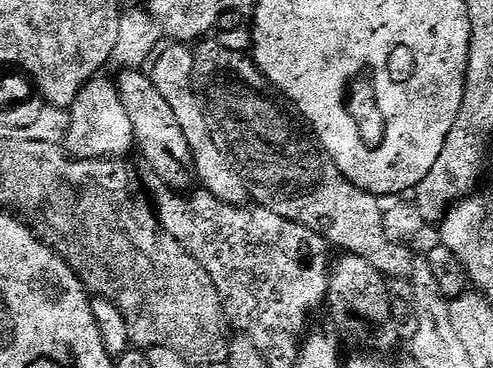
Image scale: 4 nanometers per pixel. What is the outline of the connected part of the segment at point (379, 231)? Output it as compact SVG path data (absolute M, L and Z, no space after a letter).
M202 39L193 48L193 88L201 100L201 110L209 123L209 133L215 138L215 146L219 146L233 169L248 185L248 195L252 199L254 196L257 199L254 201L260 207L317 232L334 249L341 248L337 250L367 258L367 262L371 262L371 266L375 266L375 270L379 270L382 276L408 277L413 270L414 253L409 253L404 243L390 244L385 233L383 208L377 205L380 204L378 197L357 188L342 176L338 168L333 167L321 145L306 131L302 121L291 111L290 105L279 98L267 77L246 53L245 57L243 53L213 39Z

